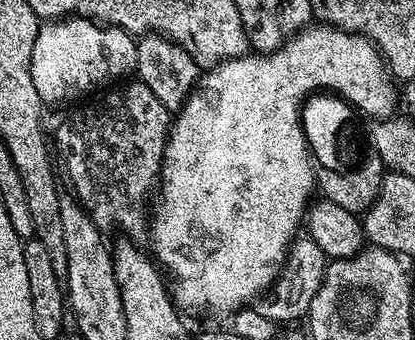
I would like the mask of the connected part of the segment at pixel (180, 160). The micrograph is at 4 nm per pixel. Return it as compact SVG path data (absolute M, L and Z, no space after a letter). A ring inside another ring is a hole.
M320 22L302 28L282 48L274 52L246 54L237 56L233 60L224 60L222 64L208 69L192 85L185 105L171 120L169 141L165 144L165 157L161 163L161 178L155 192L155 203L151 208L151 223L147 228L147 236L153 239L154 253L152 252L152 255L156 263L167 273L168 279L172 281L171 299L178 309L190 308L193 312L232 314L238 308L252 305L258 298L266 295L281 275L281 269L285 266L285 257L289 255L289 245L298 239L306 213L309 212L311 201L315 196L315 161L310 153L309 144L305 141L305 131L301 125L301 107L307 103L309 97L314 94L339 96L345 103L353 105L354 109L362 113L365 111L367 115L373 116L374 121L378 121L398 111L396 87L398 88L398 85L390 76L380 52L368 38L359 36L355 32L345 32L342 28L333 27L332 24Z

